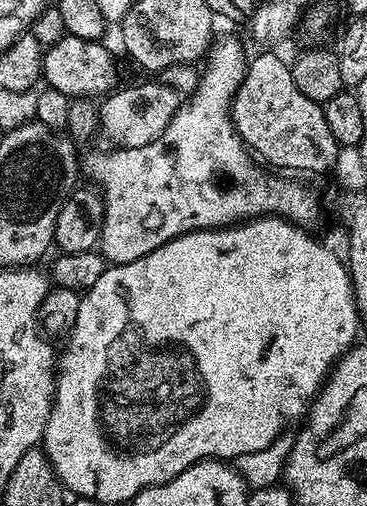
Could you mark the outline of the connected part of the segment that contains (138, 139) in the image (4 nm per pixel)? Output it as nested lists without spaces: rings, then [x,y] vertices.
[[[133,84],[110,93],[99,106],[99,130],[117,148],[138,148],[155,142],[183,103],[169,84]]]

